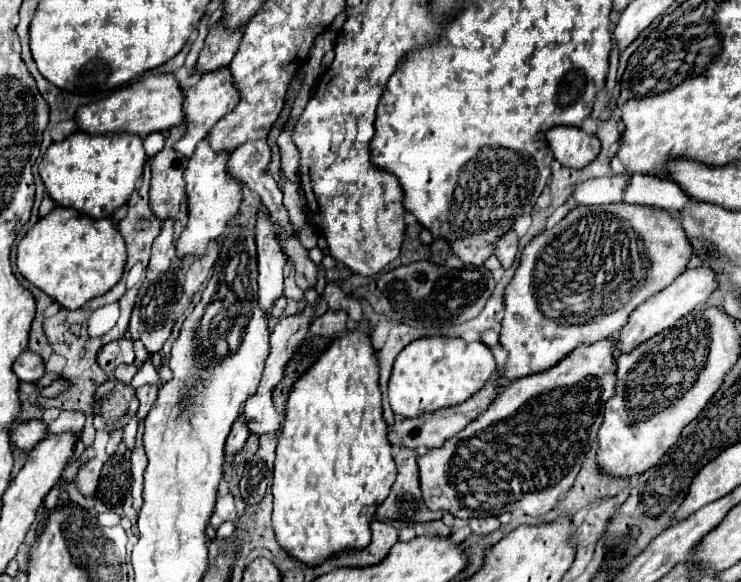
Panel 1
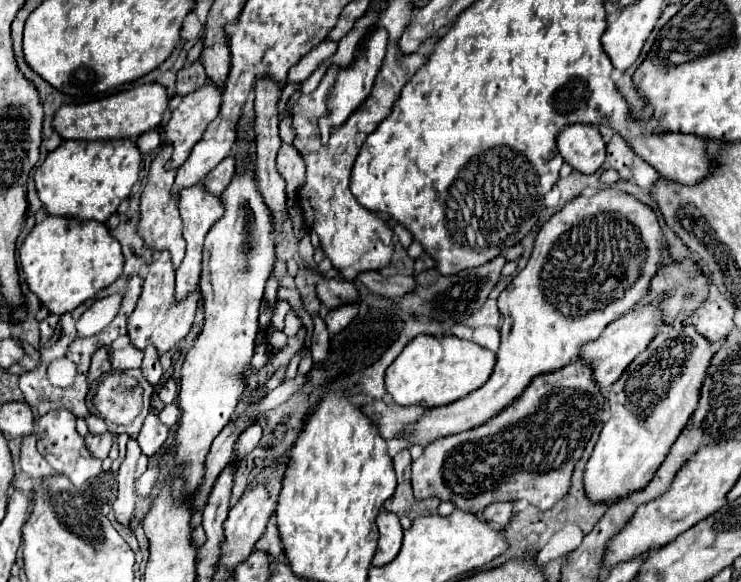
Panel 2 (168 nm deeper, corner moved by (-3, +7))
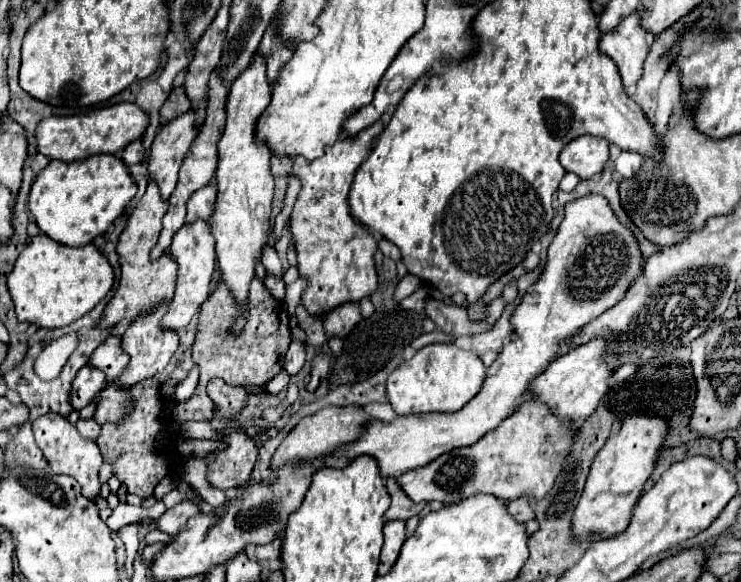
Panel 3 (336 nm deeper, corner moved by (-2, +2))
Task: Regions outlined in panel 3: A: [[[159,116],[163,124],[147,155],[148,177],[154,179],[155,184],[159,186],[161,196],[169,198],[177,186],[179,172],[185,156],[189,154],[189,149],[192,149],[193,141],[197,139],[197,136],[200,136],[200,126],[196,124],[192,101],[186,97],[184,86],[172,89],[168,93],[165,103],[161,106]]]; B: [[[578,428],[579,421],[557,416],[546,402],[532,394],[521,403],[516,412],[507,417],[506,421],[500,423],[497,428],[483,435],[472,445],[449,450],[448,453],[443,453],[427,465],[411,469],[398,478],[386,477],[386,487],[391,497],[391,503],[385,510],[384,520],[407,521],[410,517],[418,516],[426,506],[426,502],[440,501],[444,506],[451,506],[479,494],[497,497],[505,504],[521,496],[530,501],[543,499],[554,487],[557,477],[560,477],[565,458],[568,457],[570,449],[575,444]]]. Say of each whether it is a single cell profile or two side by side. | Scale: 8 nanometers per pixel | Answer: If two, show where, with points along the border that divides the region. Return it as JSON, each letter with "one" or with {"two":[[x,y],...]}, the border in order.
{"A":{"two":[[191,108],[173,119],[163,121]]},"B":{"two":[[397,478],[398,485],[411,500],[425,502]]}}

